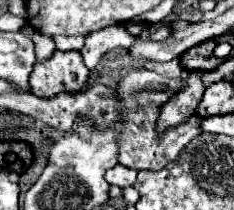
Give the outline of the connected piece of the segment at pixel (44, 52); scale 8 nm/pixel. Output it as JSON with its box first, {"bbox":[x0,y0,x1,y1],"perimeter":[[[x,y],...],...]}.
{"bbox":[32,32,54,62],"perimeter":[[[34,32],[32,34],[32,40],[36,44],[36,58],[38,58],[38,62],[52,56],[52,52],[54,52],[54,40],[52,38],[42,36],[40,32]]]}

